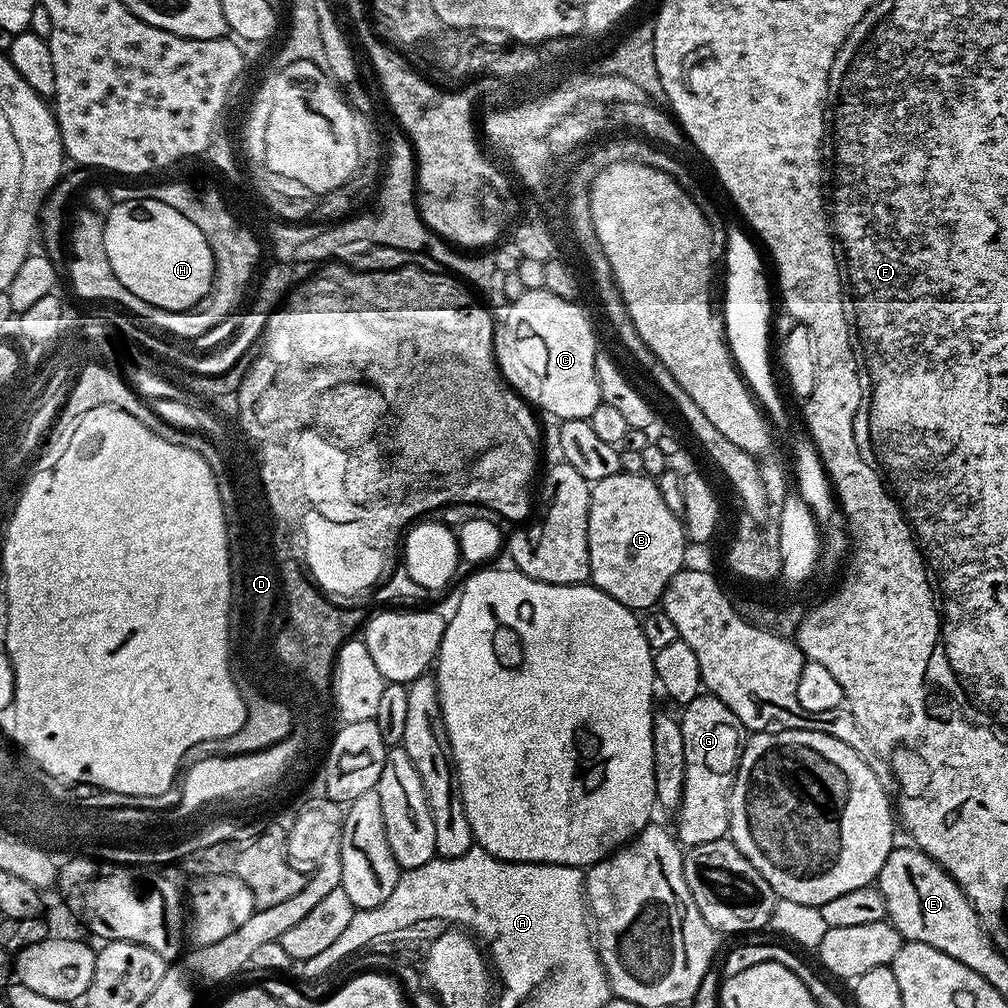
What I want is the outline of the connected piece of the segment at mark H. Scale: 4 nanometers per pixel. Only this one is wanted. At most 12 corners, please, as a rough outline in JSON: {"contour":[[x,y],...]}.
{"contour":[[175,204],[107,209],[106,257],[126,290],[186,311],[217,262]]}

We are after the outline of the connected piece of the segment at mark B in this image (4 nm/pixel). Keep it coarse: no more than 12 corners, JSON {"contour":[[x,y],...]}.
{"contour":[[653,477],[591,485],[591,583],[652,610],[686,529]]}

